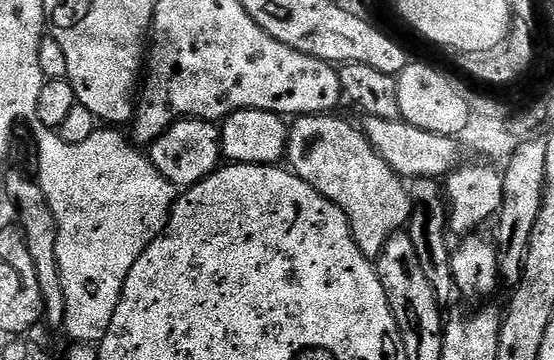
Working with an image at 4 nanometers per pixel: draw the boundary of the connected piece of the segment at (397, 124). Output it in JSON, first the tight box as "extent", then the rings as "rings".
{"extent":[360,115,464,181],"rings":[[[368,115],[361,121],[363,123],[360,123],[360,130],[372,145],[372,149],[376,149],[376,153],[380,153],[380,157],[384,157],[384,161],[388,161],[391,169],[402,176],[403,180],[438,181],[449,176],[450,172],[463,162],[464,147],[458,139],[449,139],[440,133],[428,133],[428,129],[416,129],[416,125],[408,125],[401,119],[384,121],[384,117]]]}

